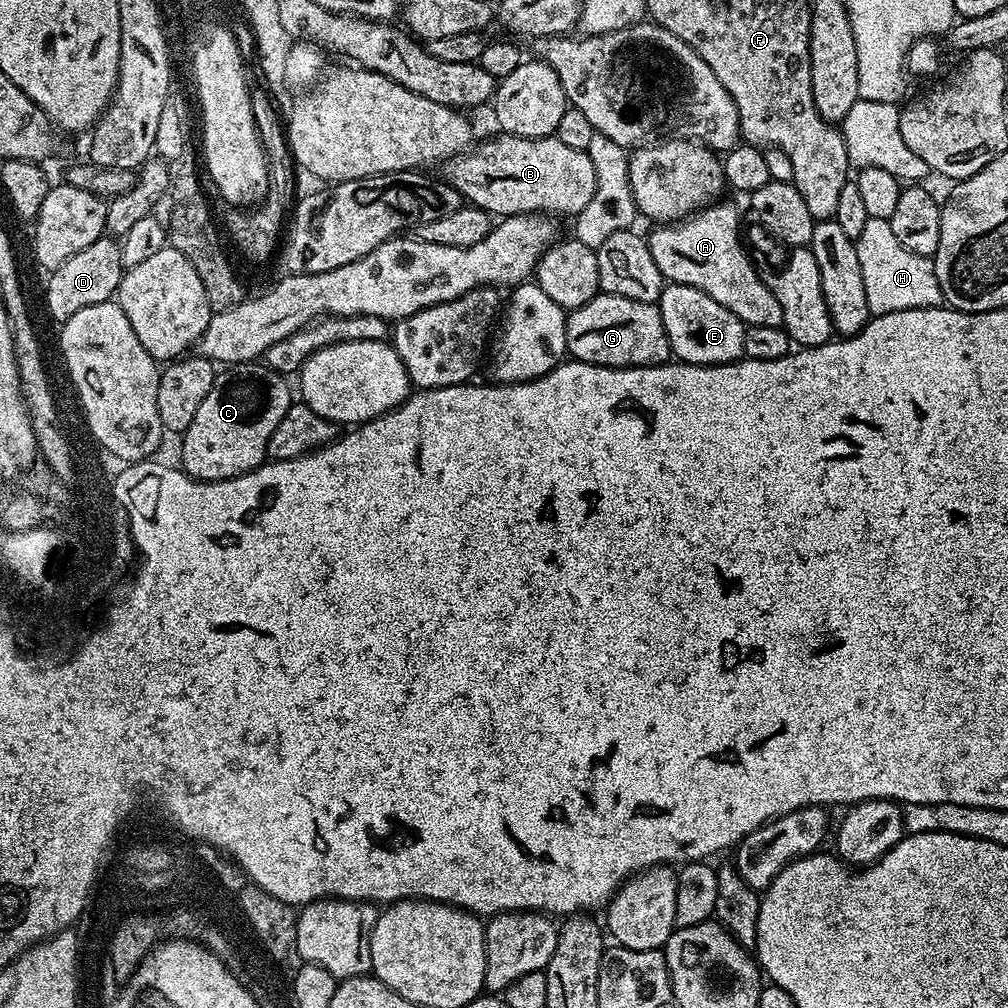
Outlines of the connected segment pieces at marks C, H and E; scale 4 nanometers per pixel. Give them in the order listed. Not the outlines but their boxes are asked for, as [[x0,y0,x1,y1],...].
[[179,362,294,482],[855,219,945,316],[658,283,745,364]]

